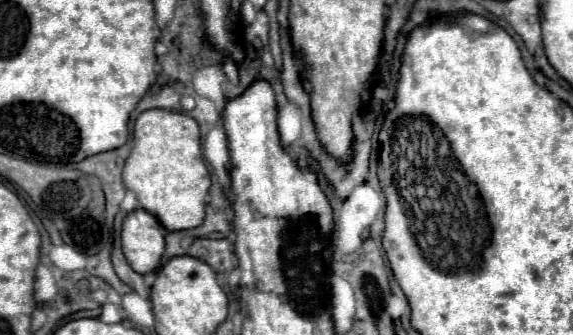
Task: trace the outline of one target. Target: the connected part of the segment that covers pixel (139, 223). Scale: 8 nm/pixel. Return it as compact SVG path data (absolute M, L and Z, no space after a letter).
M135 209L123 219L121 245L127 263L137 273L155 271L165 251L165 229L145 209Z

